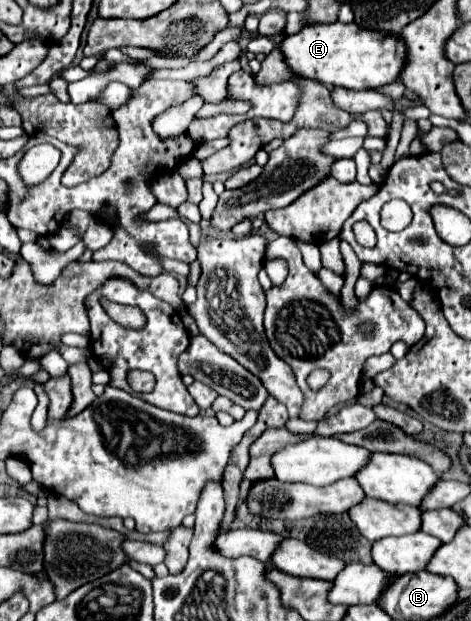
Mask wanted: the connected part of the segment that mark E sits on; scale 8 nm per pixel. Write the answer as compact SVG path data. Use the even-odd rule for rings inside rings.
M311 24L297 34L285 36L279 44L283 60L299 78L311 78L329 88L345 86L351 90L369 90L393 82L405 62L405 46L399 36L365 30L357 24Z

